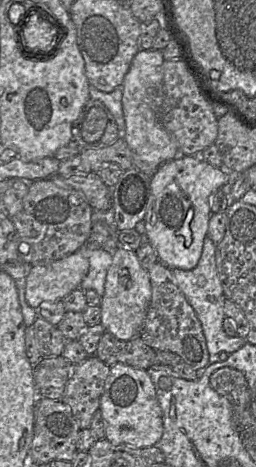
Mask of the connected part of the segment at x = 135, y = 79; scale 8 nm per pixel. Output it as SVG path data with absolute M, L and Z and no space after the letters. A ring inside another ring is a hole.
M156 49L139 50L134 56L129 71L122 83L122 107L125 130L122 133L128 146L147 163L150 168L158 169L162 164L175 159L179 148L169 133L159 122L161 106L162 65L165 59L162 51Z

